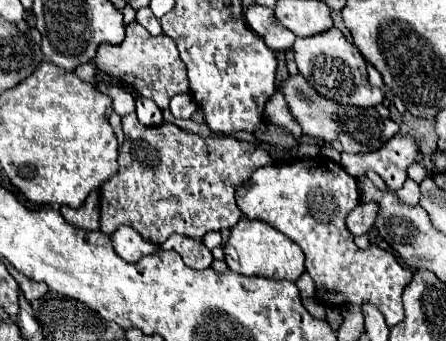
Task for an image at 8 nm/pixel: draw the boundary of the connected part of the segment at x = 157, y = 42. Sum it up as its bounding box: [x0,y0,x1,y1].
[93,22,189,110]

